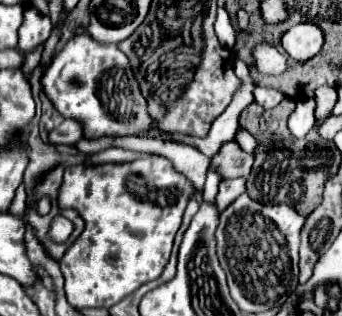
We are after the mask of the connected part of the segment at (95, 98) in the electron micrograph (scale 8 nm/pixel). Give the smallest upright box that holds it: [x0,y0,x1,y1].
[42,35,150,135]

